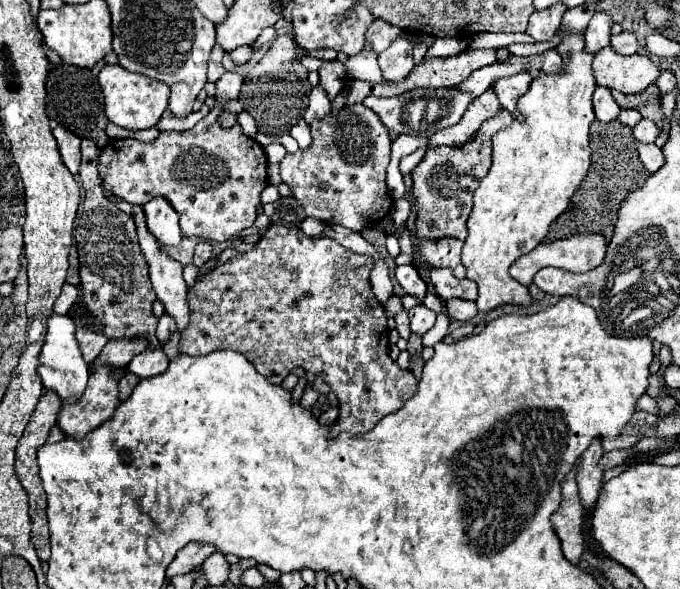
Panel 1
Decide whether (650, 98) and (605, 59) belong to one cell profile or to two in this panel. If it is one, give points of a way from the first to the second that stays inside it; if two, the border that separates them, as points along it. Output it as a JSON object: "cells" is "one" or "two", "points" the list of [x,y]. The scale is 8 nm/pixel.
{"cells":"two","points":[[611,91],[615,90],[625,95],[638,95],[644,92],[644,90],[646,90],[646,88],[650,84],[656,83]]}

